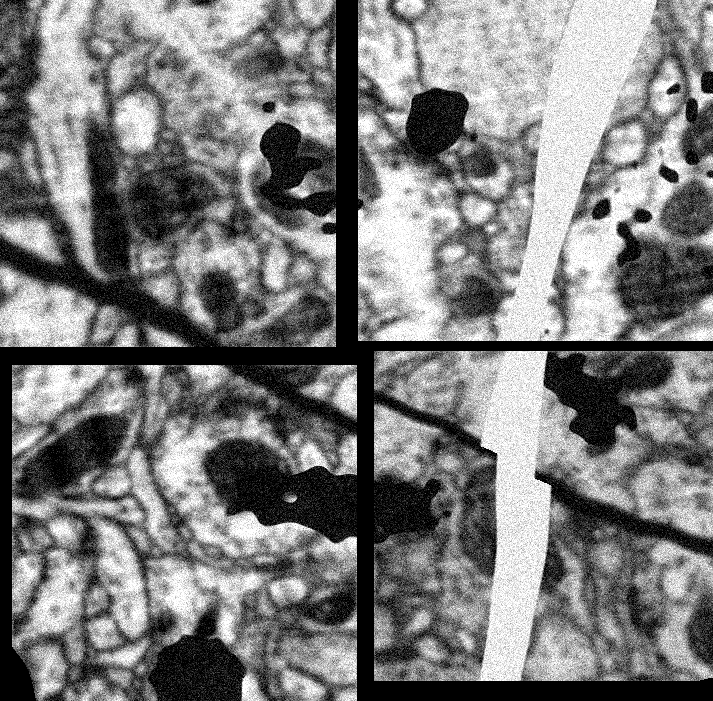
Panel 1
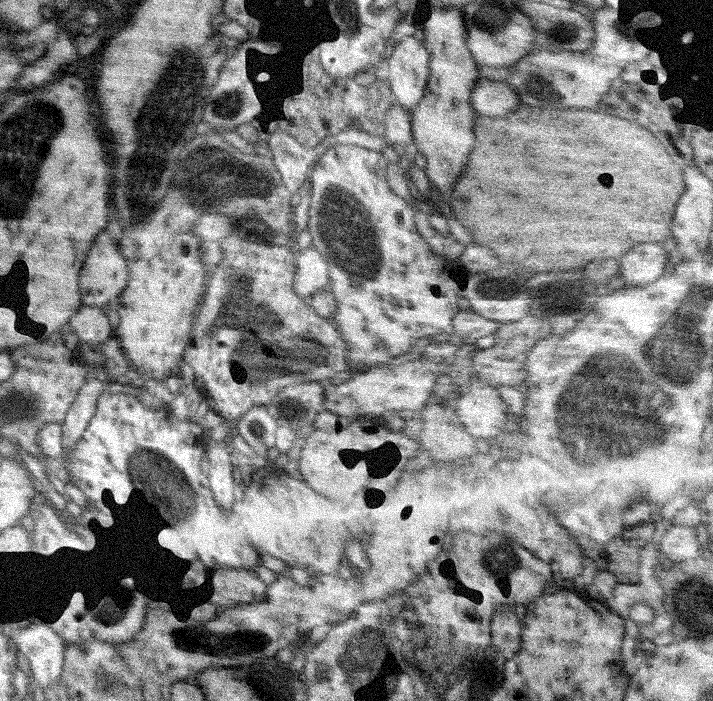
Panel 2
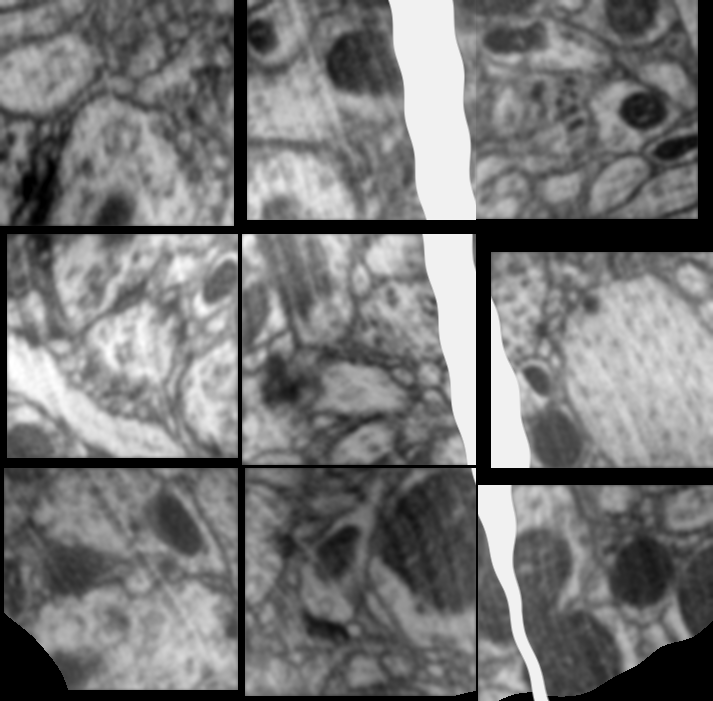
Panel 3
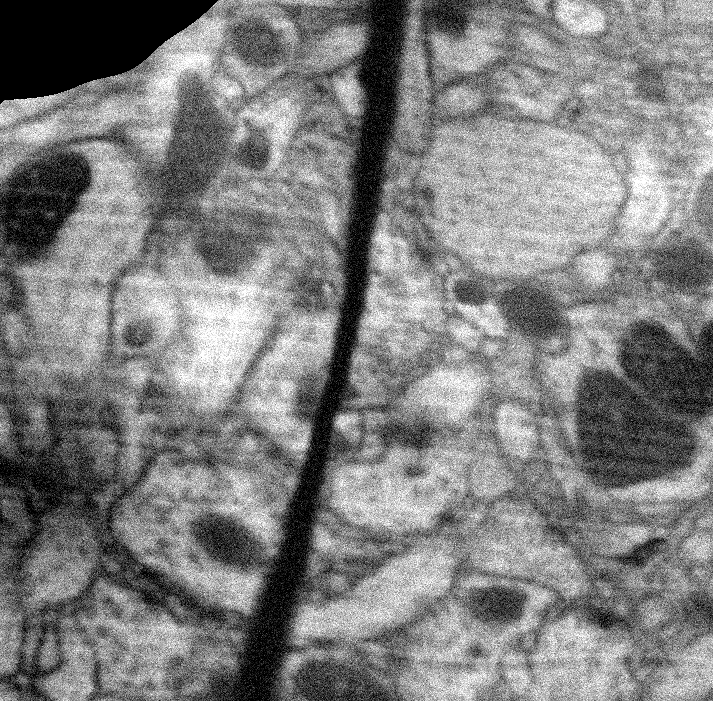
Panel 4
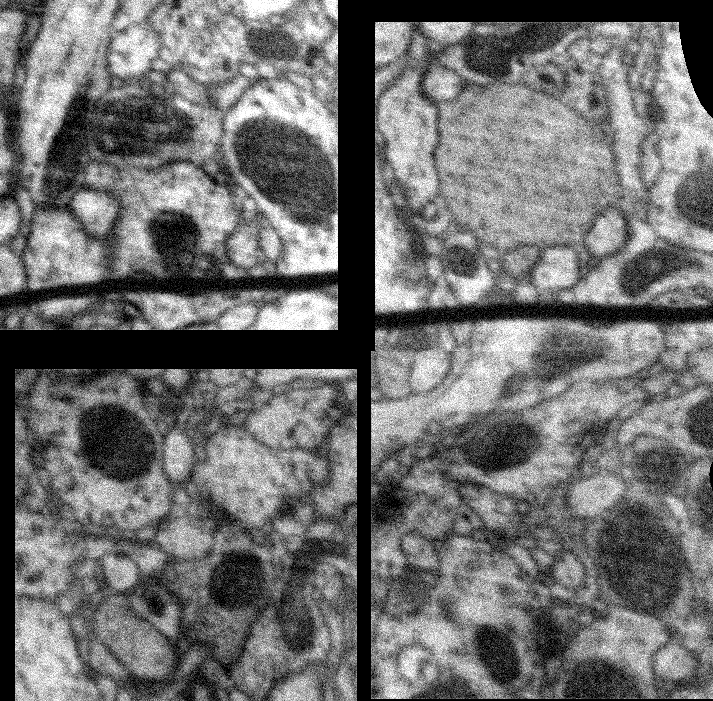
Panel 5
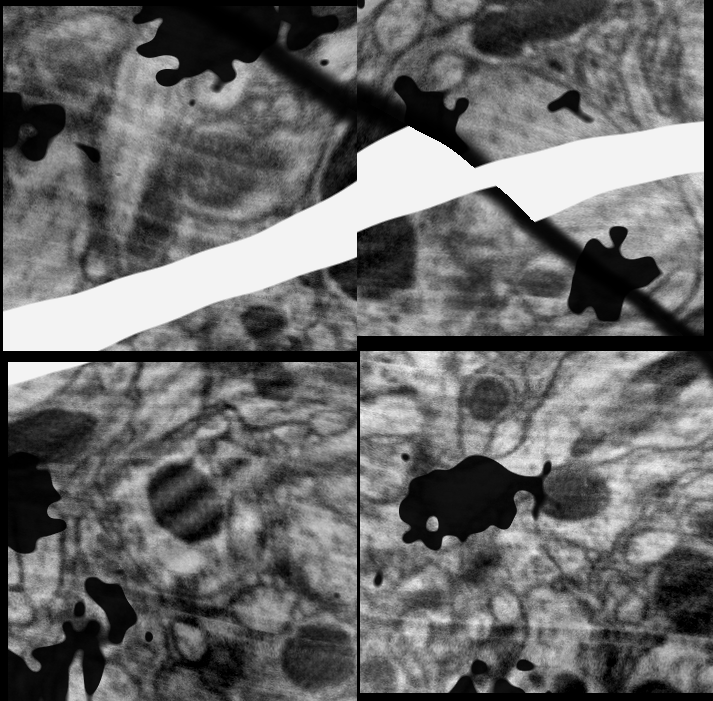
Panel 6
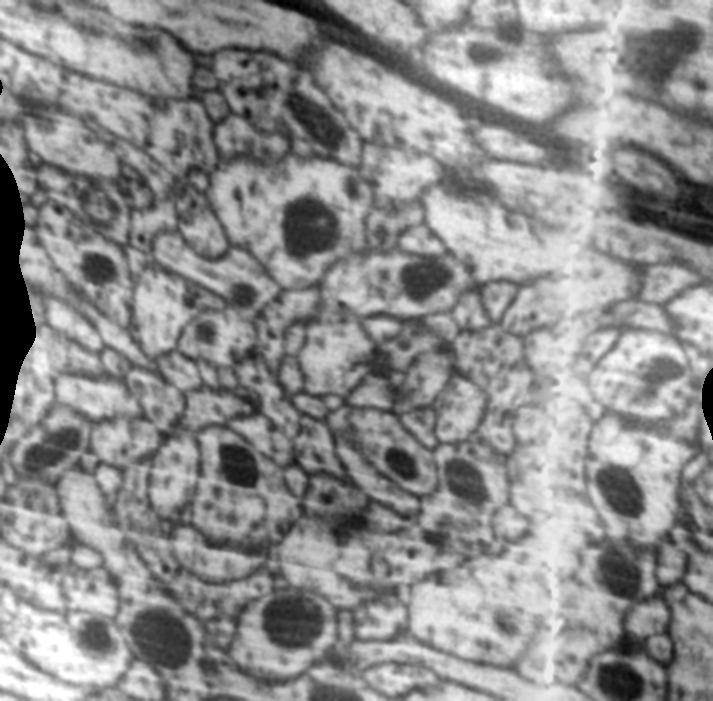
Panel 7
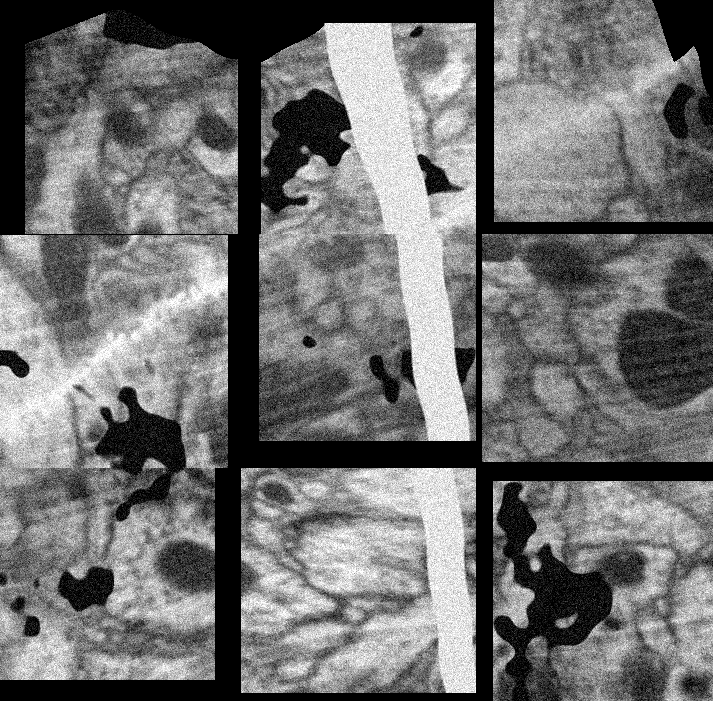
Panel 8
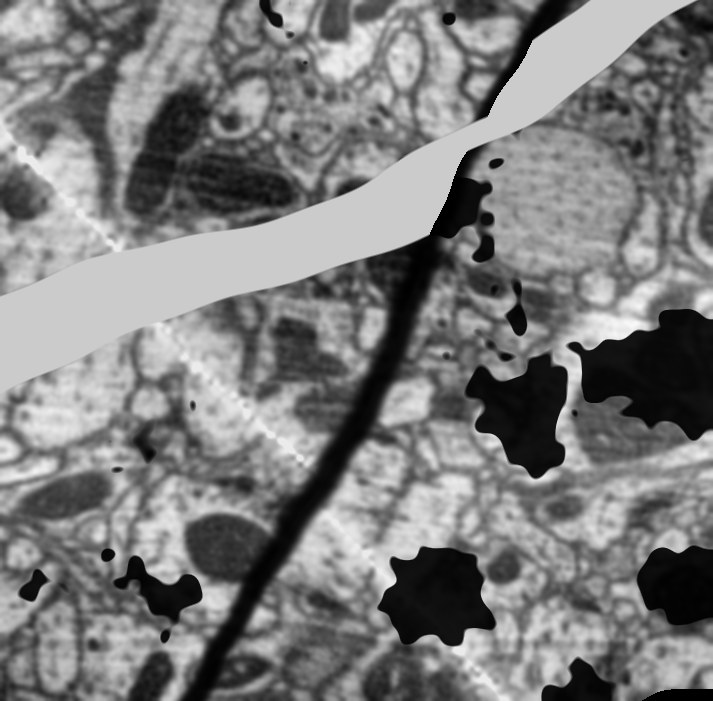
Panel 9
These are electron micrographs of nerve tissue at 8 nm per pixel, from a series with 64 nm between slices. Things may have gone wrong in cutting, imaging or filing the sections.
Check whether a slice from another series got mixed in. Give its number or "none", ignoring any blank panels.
7

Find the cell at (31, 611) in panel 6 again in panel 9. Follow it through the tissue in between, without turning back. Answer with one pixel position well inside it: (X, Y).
(22, 672)

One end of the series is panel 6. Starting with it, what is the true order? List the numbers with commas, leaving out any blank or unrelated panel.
6, 5, 1, 9, 2, 8, 4, 3

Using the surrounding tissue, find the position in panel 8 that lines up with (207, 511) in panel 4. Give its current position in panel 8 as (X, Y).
(168, 544)

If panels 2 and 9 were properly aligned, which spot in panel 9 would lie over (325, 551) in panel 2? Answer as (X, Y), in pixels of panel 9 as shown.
(340, 579)

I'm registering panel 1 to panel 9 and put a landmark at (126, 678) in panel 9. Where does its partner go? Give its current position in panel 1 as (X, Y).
(188, 616)

